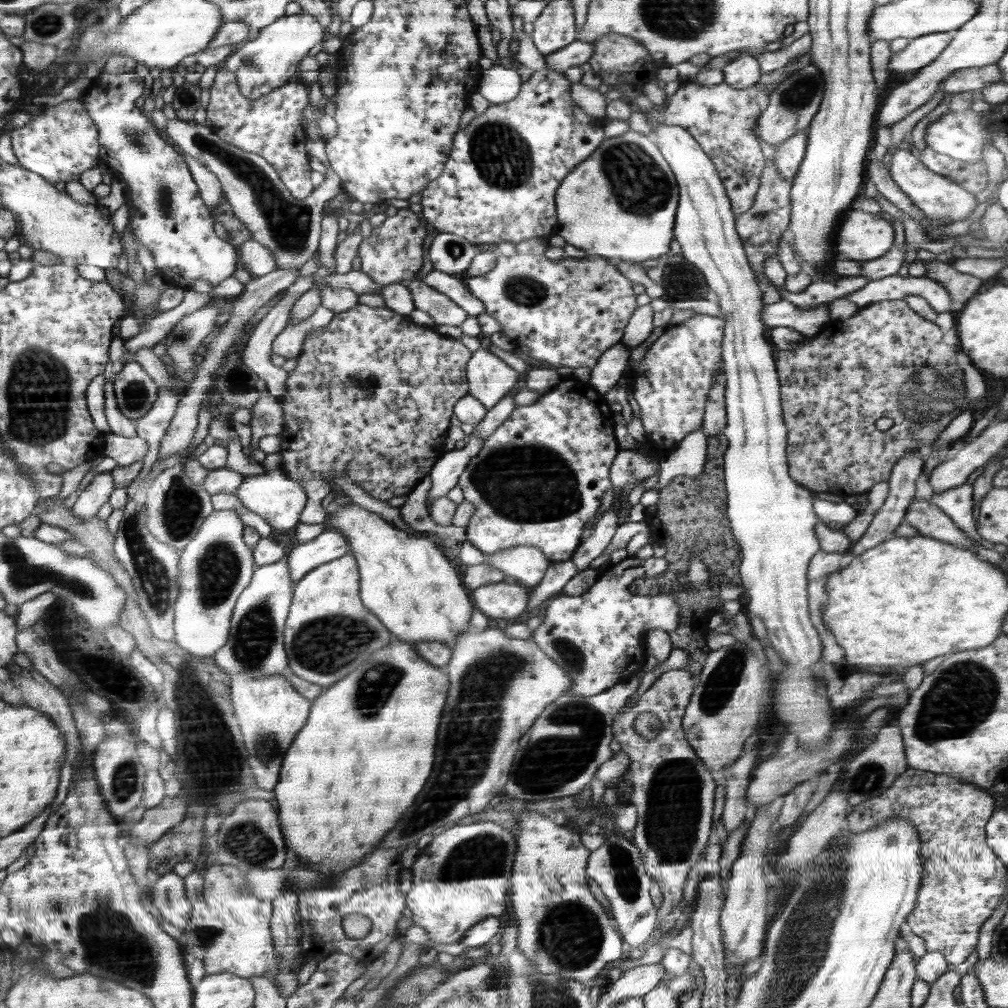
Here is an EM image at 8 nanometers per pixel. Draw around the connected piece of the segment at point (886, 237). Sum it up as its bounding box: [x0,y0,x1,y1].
[835,208,894,260]

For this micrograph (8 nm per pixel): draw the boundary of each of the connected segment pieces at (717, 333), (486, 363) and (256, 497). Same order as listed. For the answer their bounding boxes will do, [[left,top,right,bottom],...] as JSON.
[[629,315,725,465],[467,347,518,410],[235,468,307,532]]

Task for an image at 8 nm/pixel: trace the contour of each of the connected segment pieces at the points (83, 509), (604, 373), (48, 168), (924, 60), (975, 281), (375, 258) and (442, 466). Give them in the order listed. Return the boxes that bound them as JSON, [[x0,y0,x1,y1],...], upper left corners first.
[[73,471,117,520],[588,344,630,395],[10,98,100,183],[888,32,953,75],[924,259,982,304],[358,209,426,286],[427,436,484,504]]

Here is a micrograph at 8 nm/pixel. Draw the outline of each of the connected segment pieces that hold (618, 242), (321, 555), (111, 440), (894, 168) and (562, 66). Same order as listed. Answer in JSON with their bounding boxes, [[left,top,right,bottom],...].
[[555,129,679,264],[286,529,348,583],[106,433,150,466],[889,149,980,222],[545,39,593,74]]

